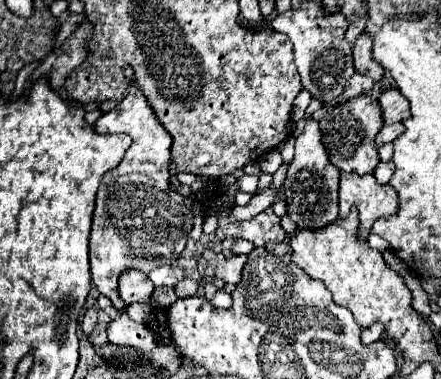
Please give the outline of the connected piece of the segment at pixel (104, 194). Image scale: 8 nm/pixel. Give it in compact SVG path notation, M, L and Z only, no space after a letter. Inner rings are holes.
M125 67L125 77L129 81L127 95L115 109L103 113L95 127L99 133L127 133L133 137L133 145L127 149L117 169L107 173L101 181L89 243L93 283L117 309L125 307L117 293L119 275L129 269L149 273L161 265L175 265L187 245L189 231L193 229L191 201L181 197L169 181L173 137L159 123L153 107L137 85L131 67Z

